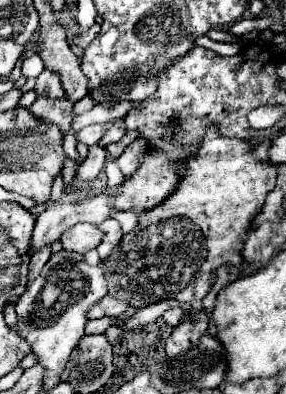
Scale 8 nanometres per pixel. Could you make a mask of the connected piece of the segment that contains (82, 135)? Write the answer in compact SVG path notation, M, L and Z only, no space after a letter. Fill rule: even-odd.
M89 125L89 127L85 127L85 129L81 129L79 133L77 133L77 141L81 141L81 143L85 143L87 147L91 147L91 145L95 145L95 143L99 143L99 139L103 137L103 127L101 125Z

